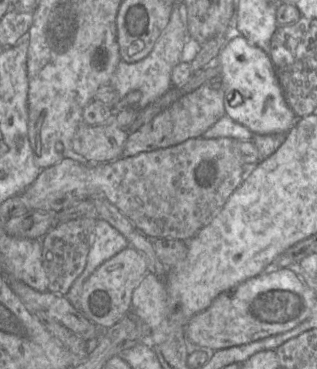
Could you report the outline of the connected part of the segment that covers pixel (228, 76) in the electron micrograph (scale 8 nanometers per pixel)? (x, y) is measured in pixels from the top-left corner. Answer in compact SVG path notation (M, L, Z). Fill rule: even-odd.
M237 36L226 42L218 55L217 65L220 69L220 78L222 79L225 93L225 114L232 120L244 125L255 135L287 134L295 125L299 118L284 98L274 65L268 53L249 43L243 36Z

